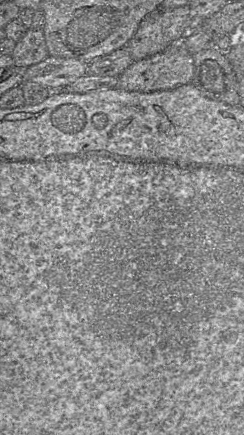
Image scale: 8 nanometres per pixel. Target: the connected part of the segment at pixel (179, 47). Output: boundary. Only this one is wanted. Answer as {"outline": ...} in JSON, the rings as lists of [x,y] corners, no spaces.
{"outline":[[[174,43],[153,56],[134,61],[118,76],[116,88],[153,92],[188,84],[194,75],[194,59],[182,43]]]}

